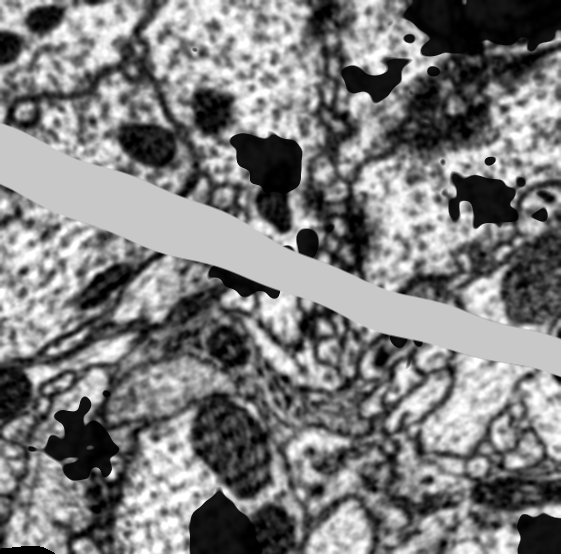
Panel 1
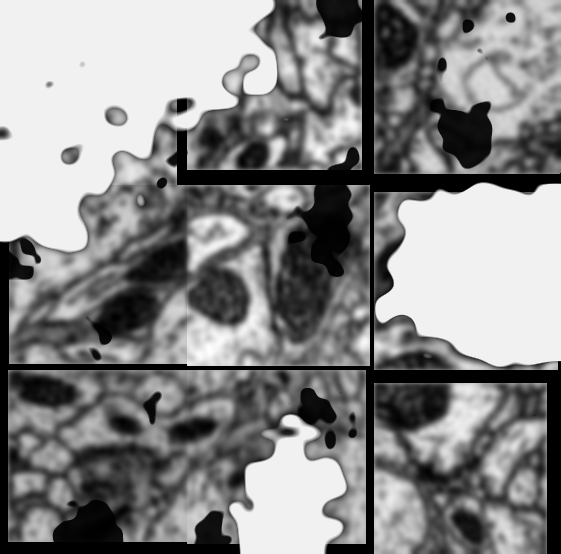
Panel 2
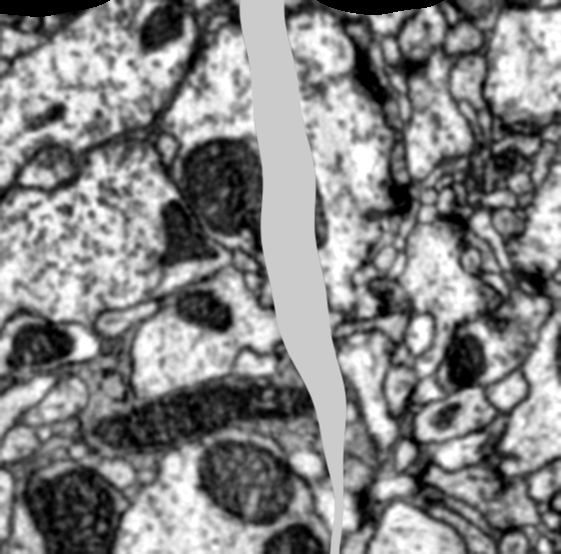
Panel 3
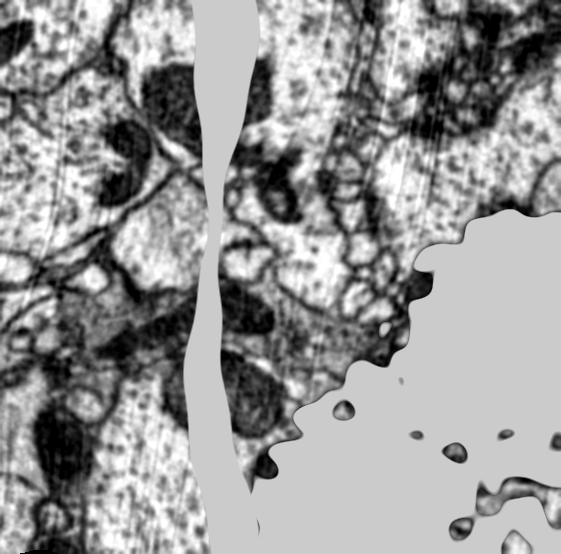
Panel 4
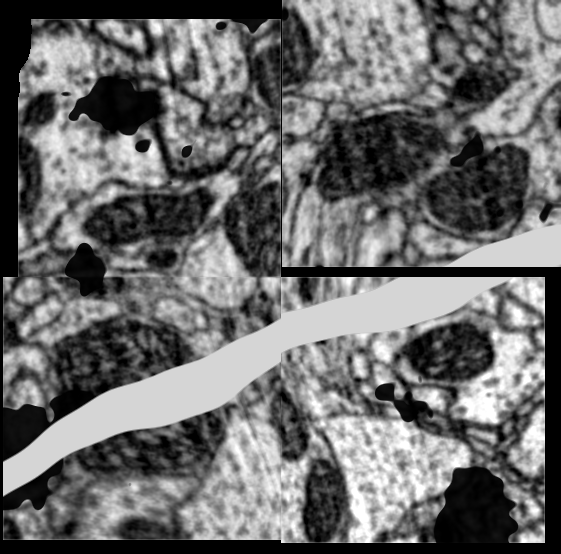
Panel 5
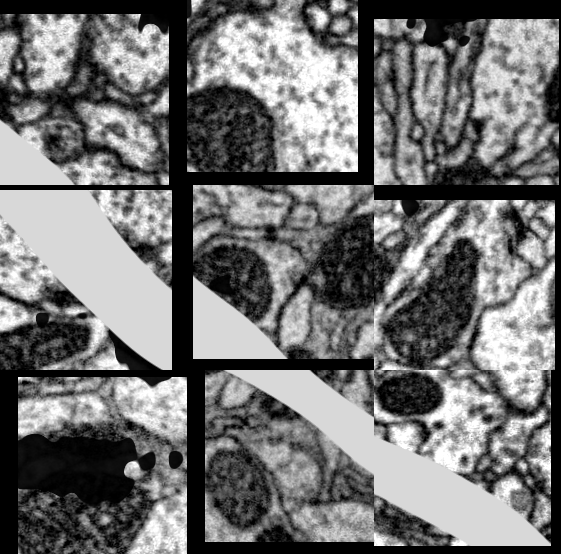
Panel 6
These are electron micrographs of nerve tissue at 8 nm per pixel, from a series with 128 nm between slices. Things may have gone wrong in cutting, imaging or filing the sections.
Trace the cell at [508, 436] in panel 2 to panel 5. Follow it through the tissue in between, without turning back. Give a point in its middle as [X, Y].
[538, 452]

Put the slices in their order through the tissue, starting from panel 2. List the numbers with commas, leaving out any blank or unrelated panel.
2, 5, 6, 3, 4, 1

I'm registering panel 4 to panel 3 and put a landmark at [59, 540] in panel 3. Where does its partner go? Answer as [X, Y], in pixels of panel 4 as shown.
[45, 470]

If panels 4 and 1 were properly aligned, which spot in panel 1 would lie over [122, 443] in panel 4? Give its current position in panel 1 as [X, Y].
[152, 492]

